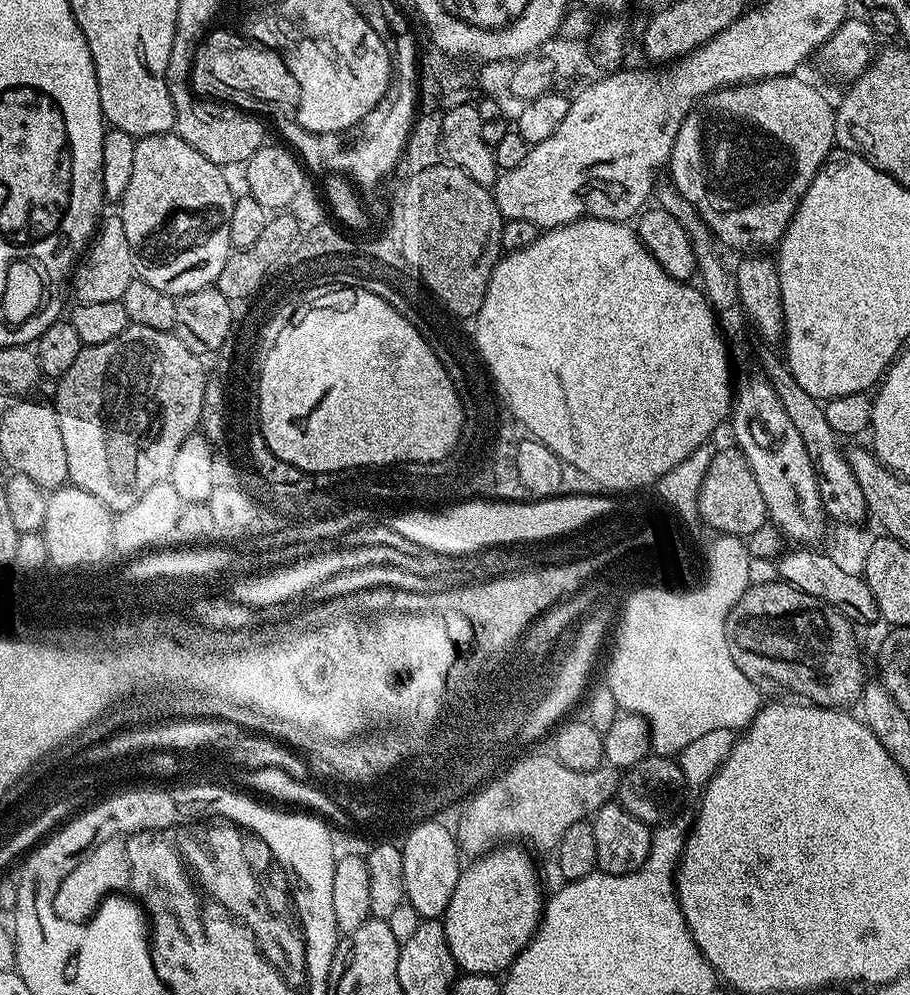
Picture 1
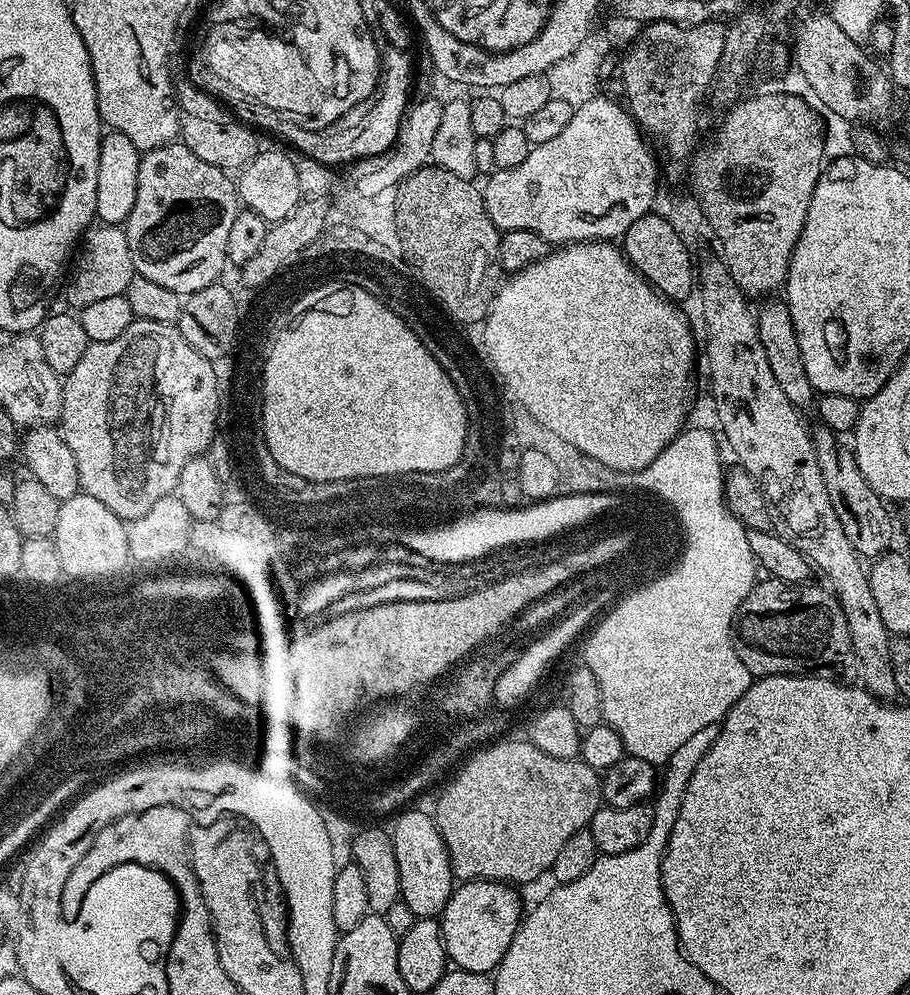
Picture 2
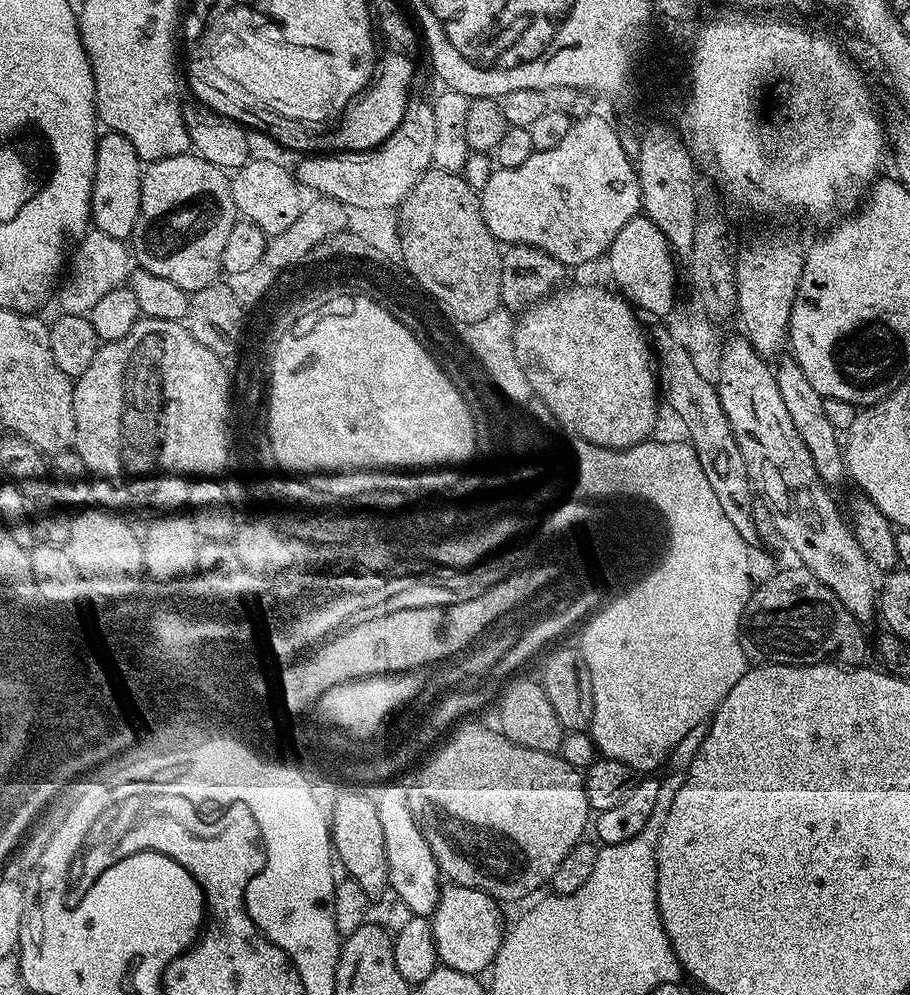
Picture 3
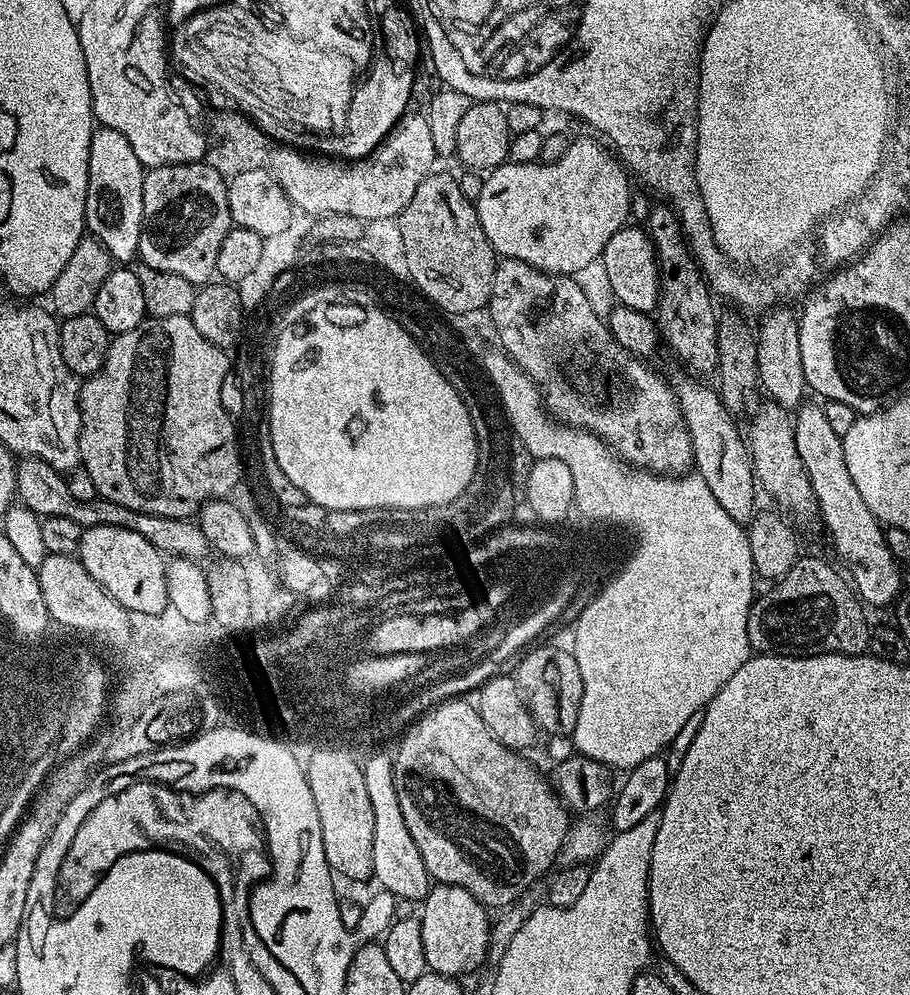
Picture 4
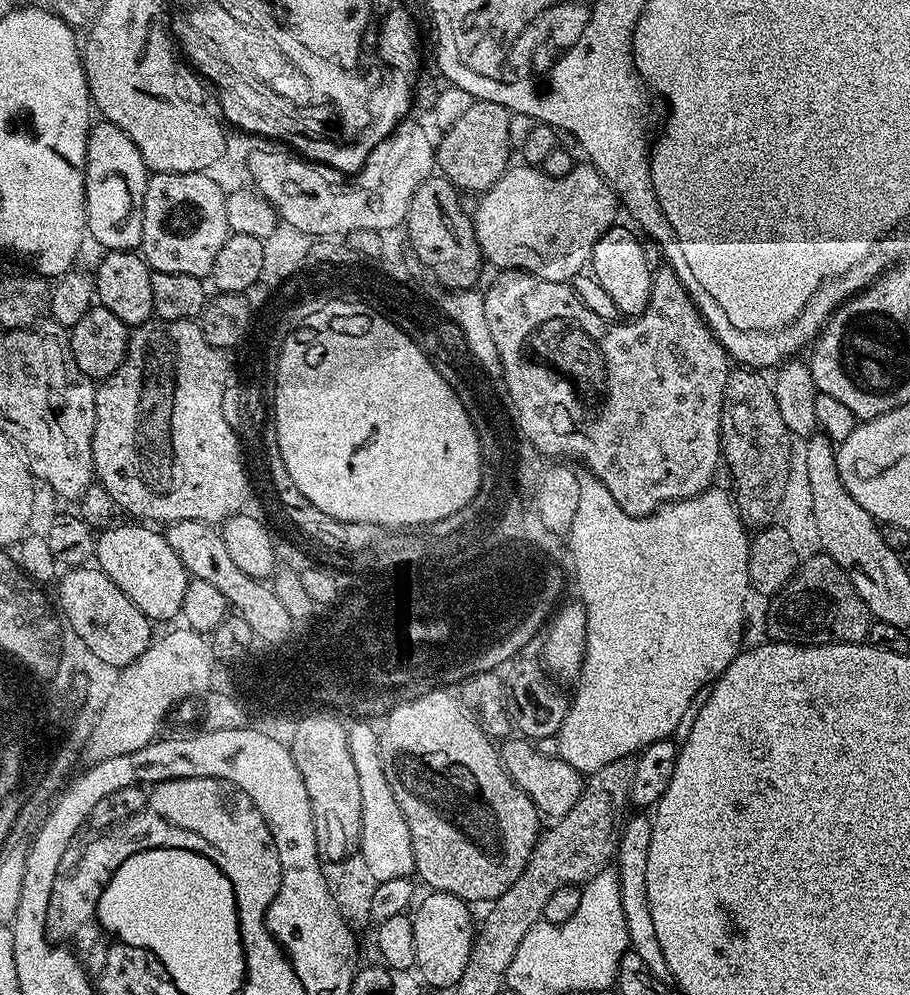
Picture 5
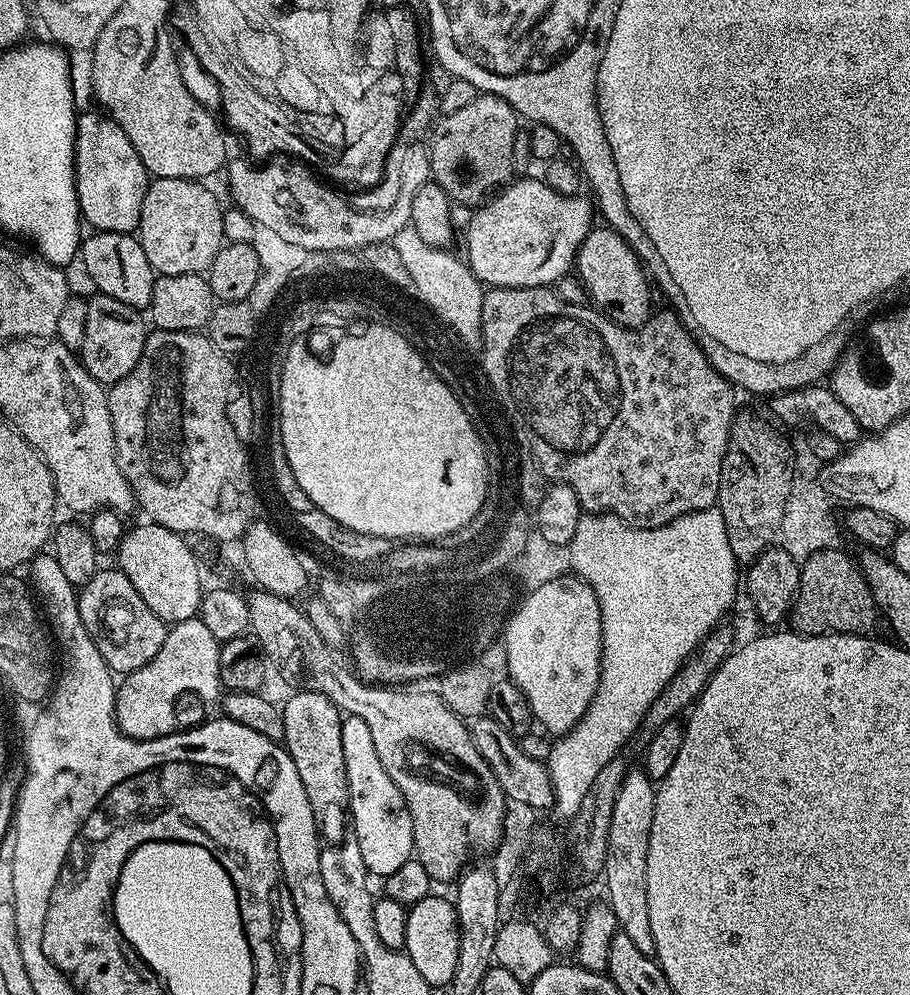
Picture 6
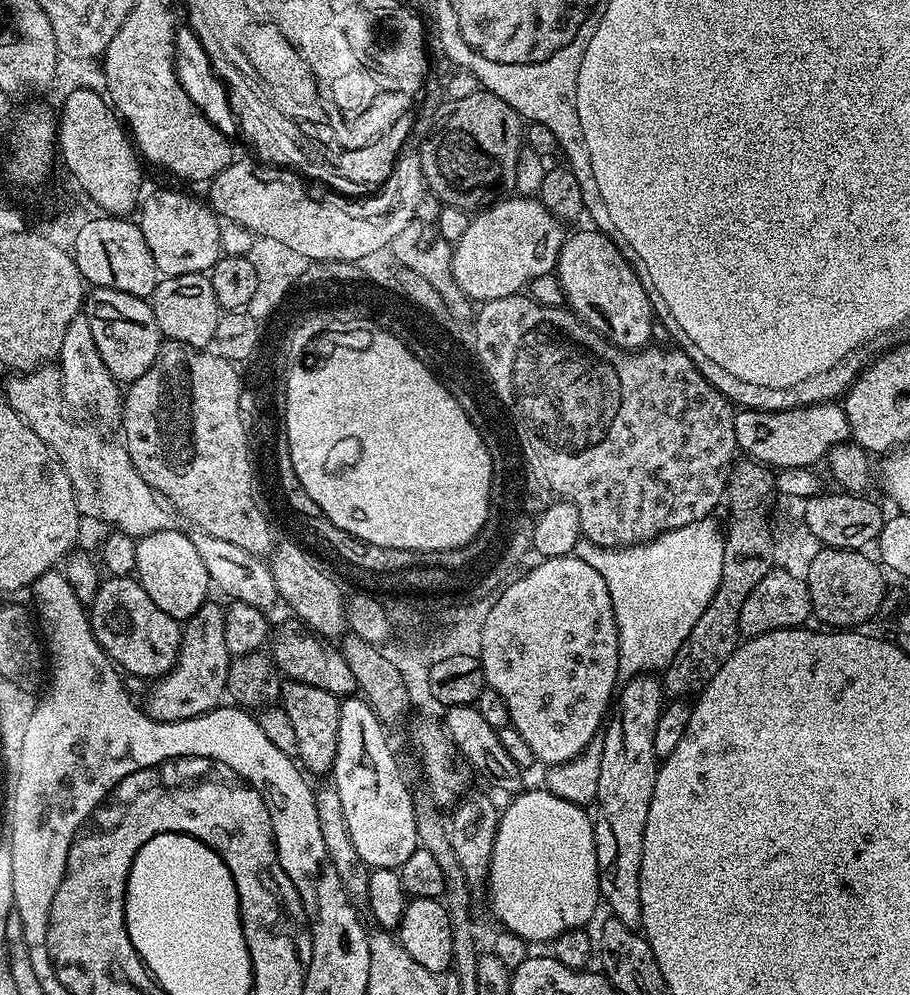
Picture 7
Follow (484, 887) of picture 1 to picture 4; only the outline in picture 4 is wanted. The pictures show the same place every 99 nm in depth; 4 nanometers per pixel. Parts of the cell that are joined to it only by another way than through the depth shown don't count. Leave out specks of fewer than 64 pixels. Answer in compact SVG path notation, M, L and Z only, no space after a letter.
M433 883L422 901L418 919L422 926L422 946L426 950L426 962L429 972L443 976L464 978L484 959L489 959L489 909L474 898L462 886Z

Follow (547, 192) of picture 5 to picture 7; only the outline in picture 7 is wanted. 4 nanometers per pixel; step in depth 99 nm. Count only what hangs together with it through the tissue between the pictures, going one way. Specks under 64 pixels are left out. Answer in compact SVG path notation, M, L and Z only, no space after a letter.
M509 195L471 217L466 234L454 244L452 268L472 270L472 278L486 282L490 294L506 298L523 293L534 278L542 278L542 274L555 269L566 235L564 228L540 199Z

